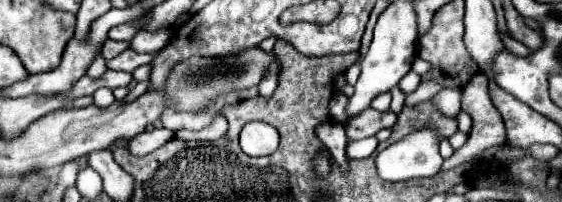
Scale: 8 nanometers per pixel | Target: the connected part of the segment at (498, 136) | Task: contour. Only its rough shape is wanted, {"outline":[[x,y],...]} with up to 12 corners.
{"outline":[[481,72],[463,88],[463,110],[473,118],[465,146],[443,170],[471,162],[485,148],[505,144]]}

